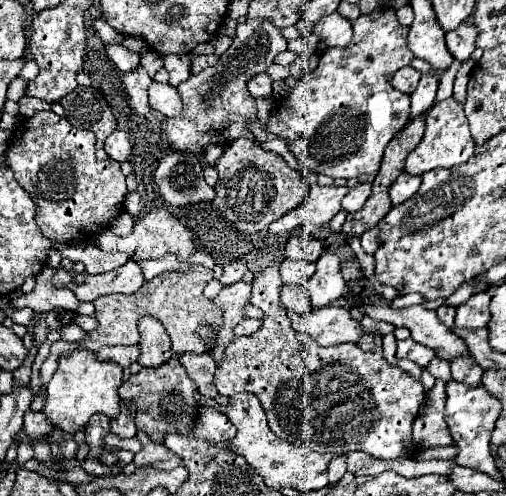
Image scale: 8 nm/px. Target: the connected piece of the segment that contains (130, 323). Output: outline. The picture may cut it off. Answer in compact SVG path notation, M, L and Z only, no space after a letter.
M191 266L187 272L163 272L159 276L155 276L151 282L145 282L135 294L123 296L101 296L97 298L95 304L95 316L99 320L99 328L95 332L89 334L87 340L81 342L65 342L58 340L50 347L49 356L43 362L39 376L41 376L41 392L35 396L35 400L31 402L31 410L43 410L45 406L45 386L51 380L51 376L55 374L58 368L59 357L64 352L64 348L85 348L85 350L99 350L101 346L113 346L113 344L135 344L135 330L137 330L137 320L143 316L155 316L167 330L167 334L171 336L171 348L173 354L181 356L185 352L193 352L193 354L203 354L212 346L209 342L204 342L201 336L195 336L197 330L201 326L211 326L215 329L223 324L222 311L213 306L213 302L209 298L205 298L203 288L205 284L213 278L213 270L205 268L205 266Z

